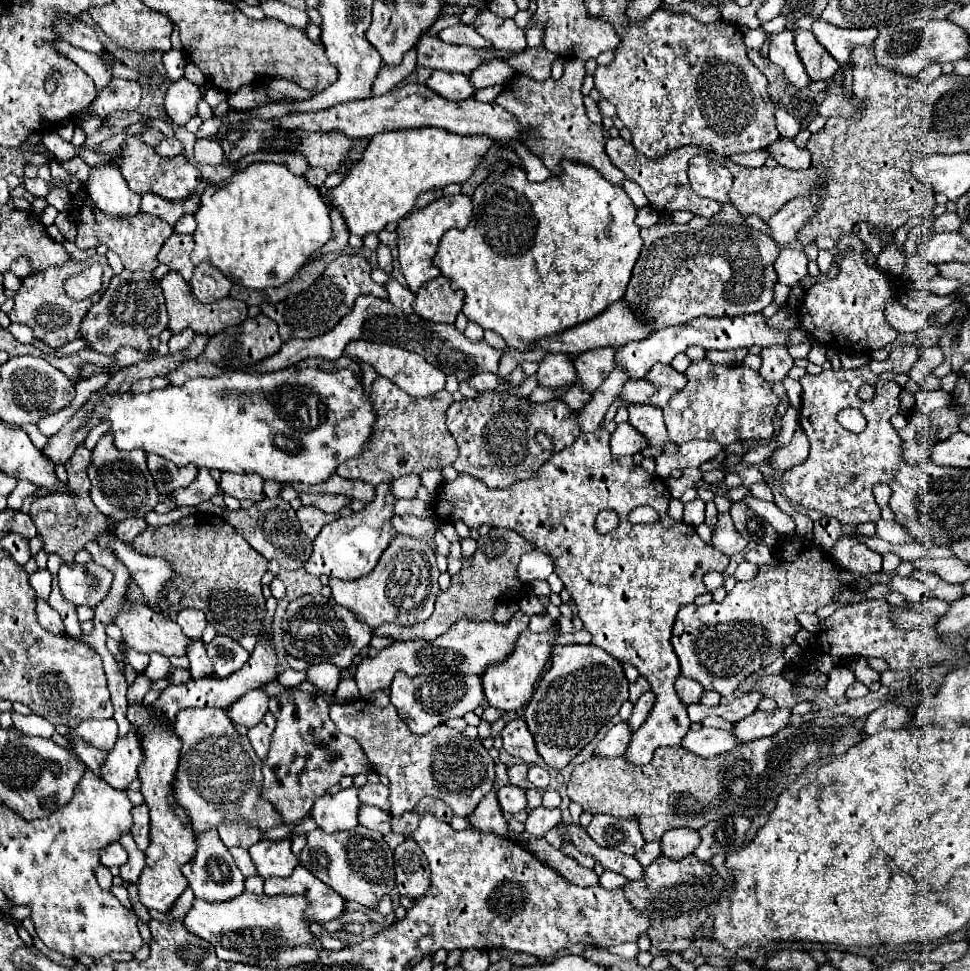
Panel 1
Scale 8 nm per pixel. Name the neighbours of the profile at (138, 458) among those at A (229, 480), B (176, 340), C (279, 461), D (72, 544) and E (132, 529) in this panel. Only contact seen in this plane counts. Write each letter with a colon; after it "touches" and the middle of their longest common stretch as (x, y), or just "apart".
A: apart
B: apart
C: touches (121, 449)
D: touches (89, 494)
E: touches (129, 518)

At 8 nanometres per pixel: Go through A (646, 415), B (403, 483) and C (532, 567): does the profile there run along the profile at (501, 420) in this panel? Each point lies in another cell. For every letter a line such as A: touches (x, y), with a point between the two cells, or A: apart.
A: apart
B: apart
C: apart

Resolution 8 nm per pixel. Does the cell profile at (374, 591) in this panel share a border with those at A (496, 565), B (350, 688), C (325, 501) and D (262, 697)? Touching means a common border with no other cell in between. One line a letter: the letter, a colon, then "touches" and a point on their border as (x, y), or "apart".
A: touches (415, 621)
B: apart
C: apart
D: apart

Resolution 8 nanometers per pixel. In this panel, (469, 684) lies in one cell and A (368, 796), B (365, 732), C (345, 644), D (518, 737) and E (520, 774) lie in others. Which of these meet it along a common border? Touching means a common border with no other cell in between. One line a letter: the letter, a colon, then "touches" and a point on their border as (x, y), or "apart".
A: apart
B: touches (408, 726)
C: apart
D: apart
E: apart

